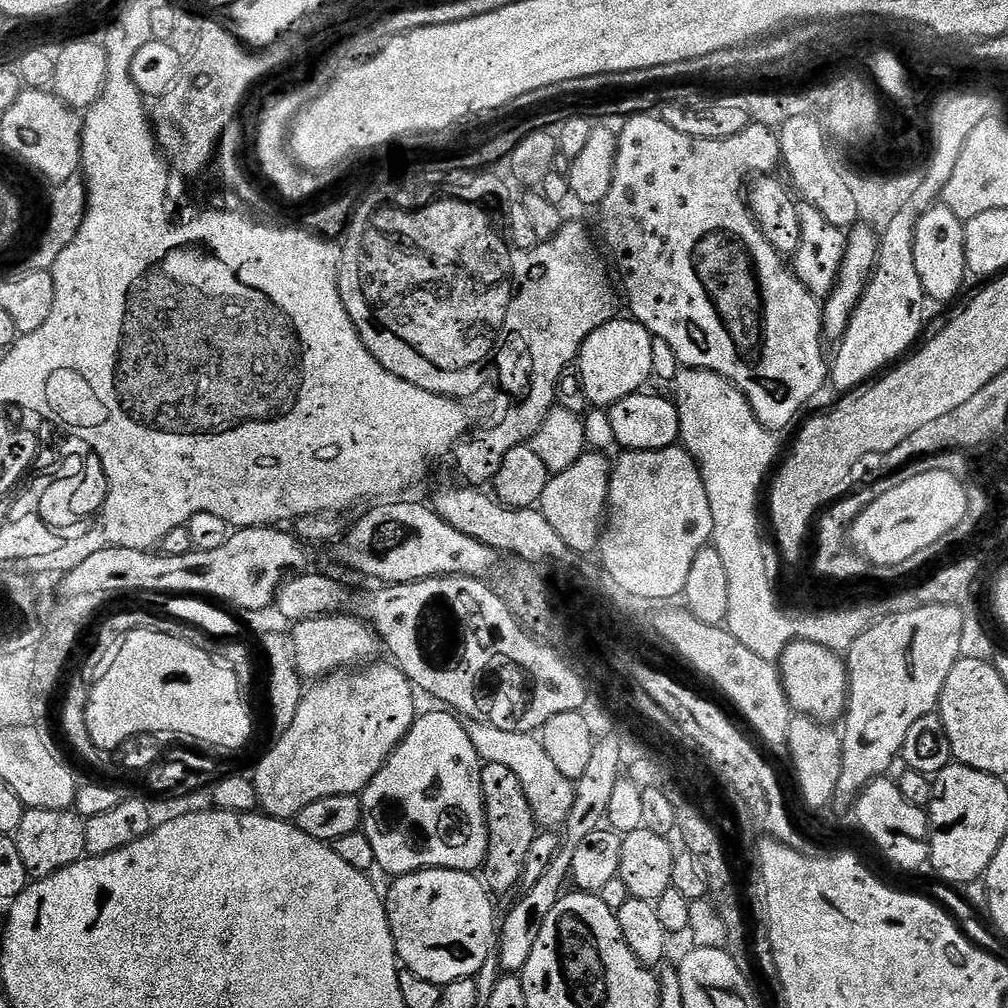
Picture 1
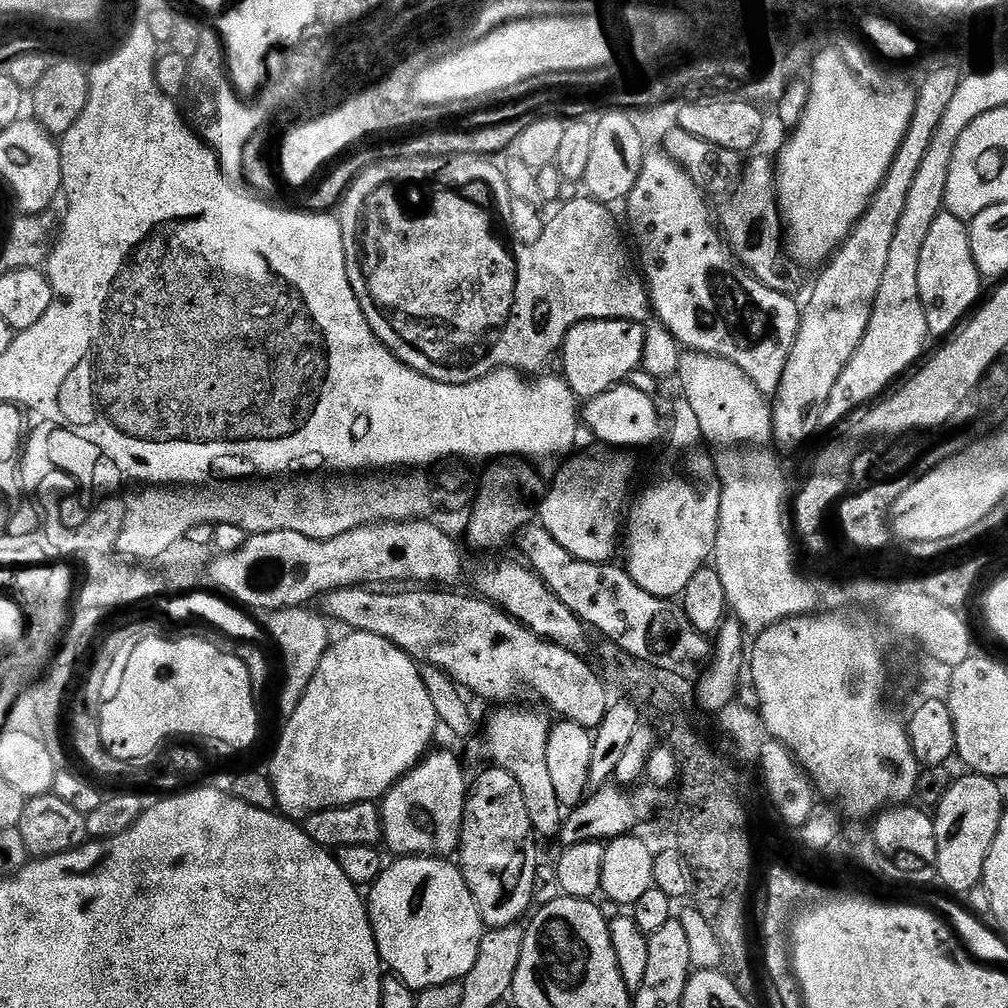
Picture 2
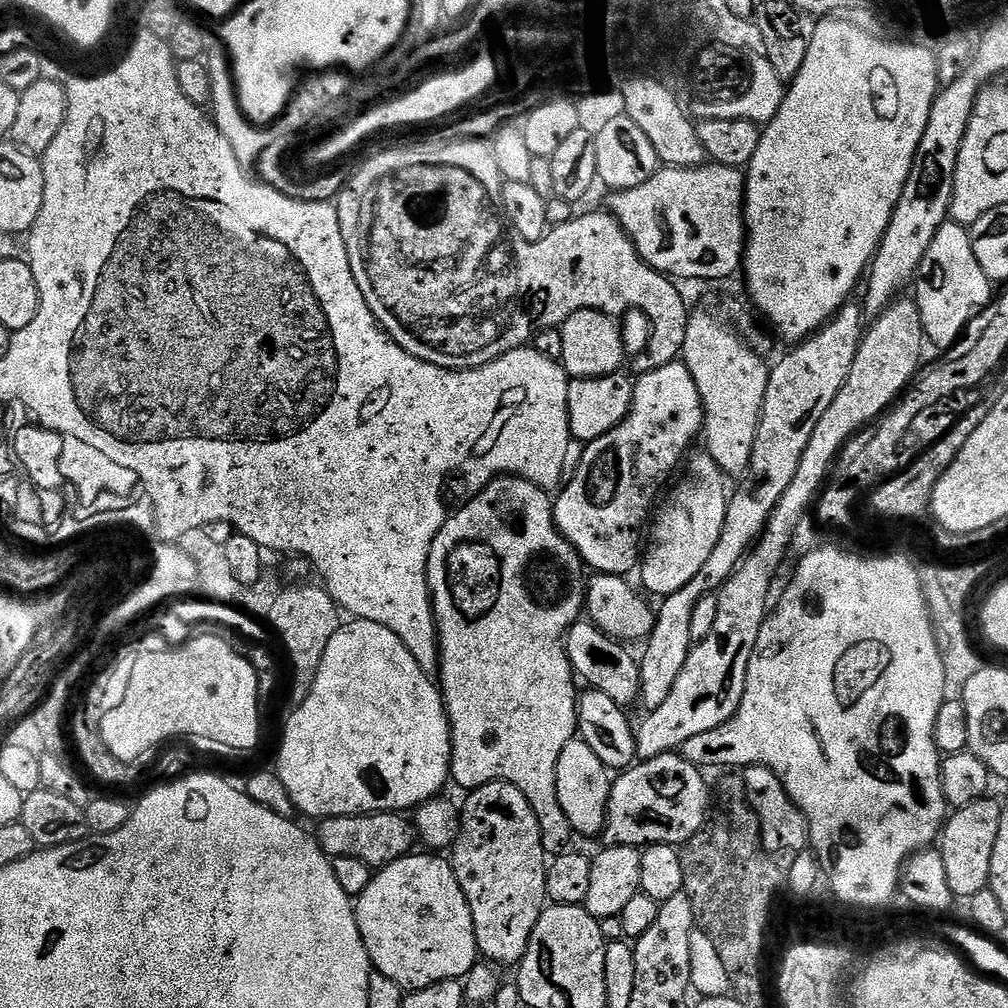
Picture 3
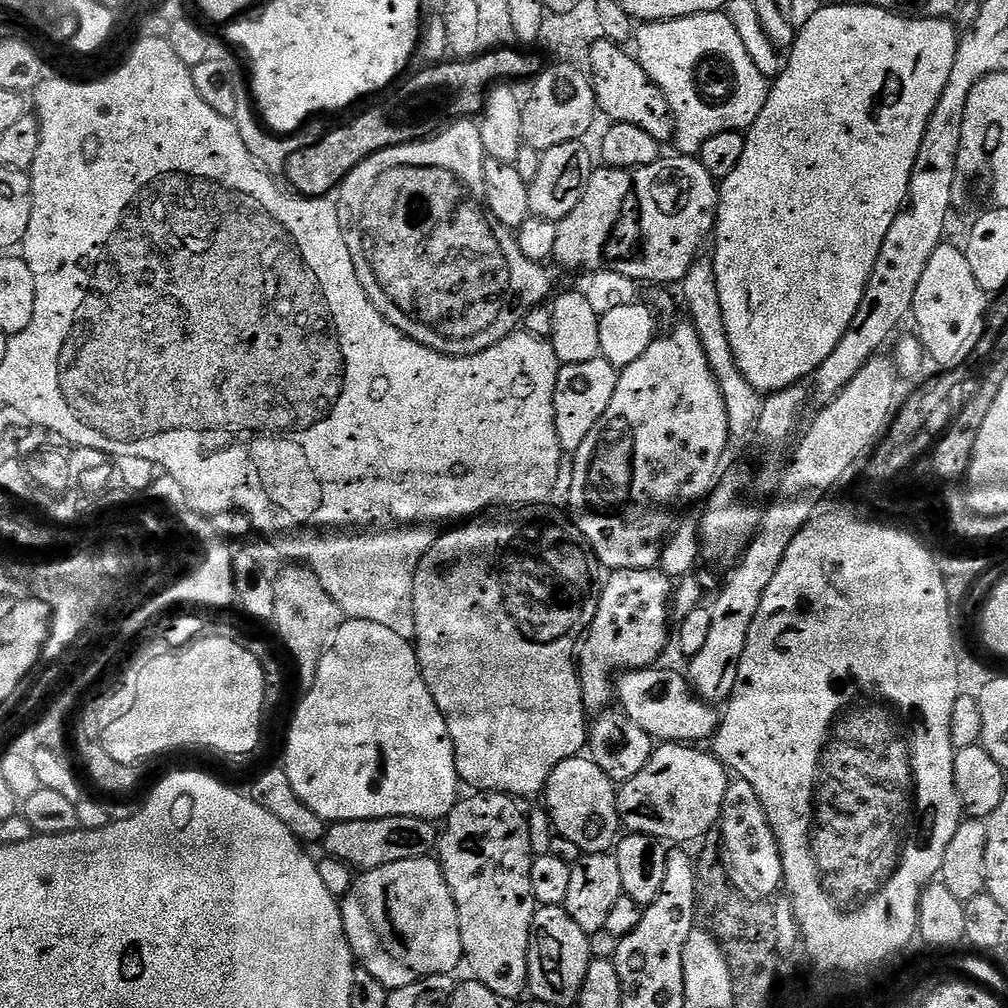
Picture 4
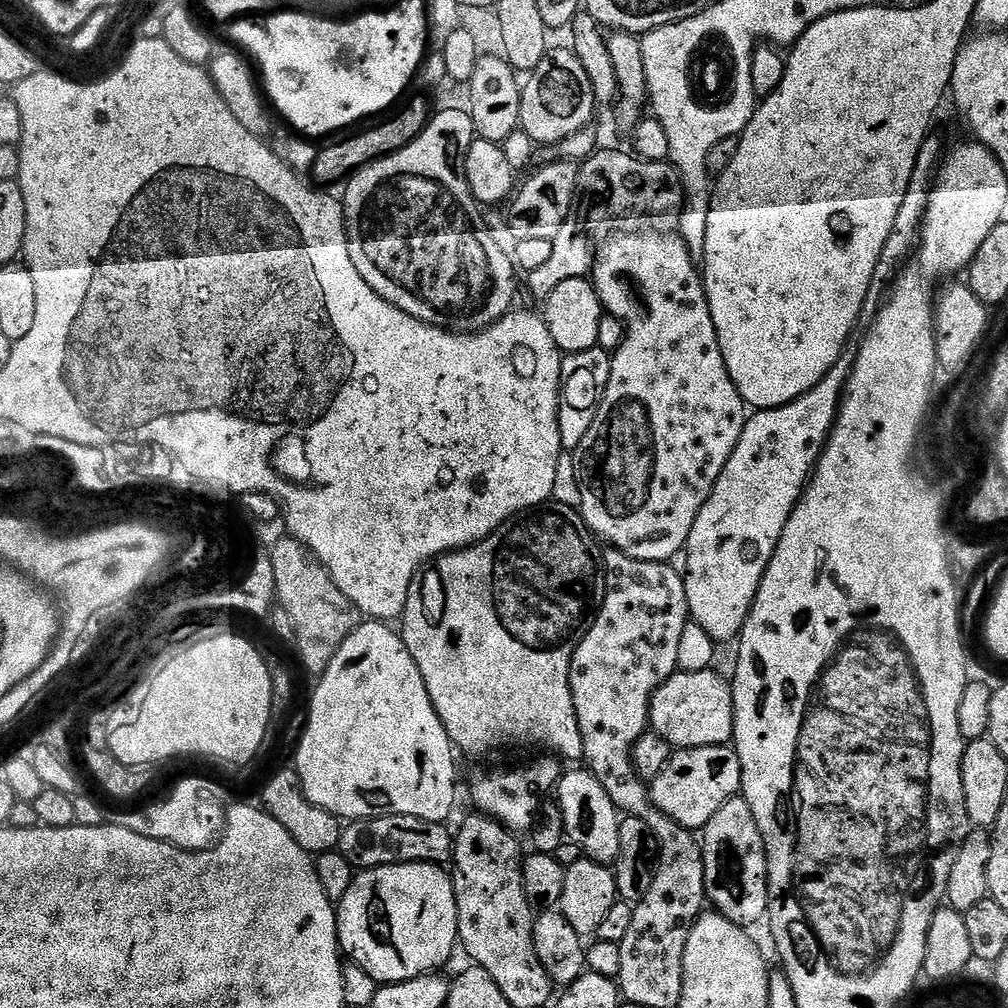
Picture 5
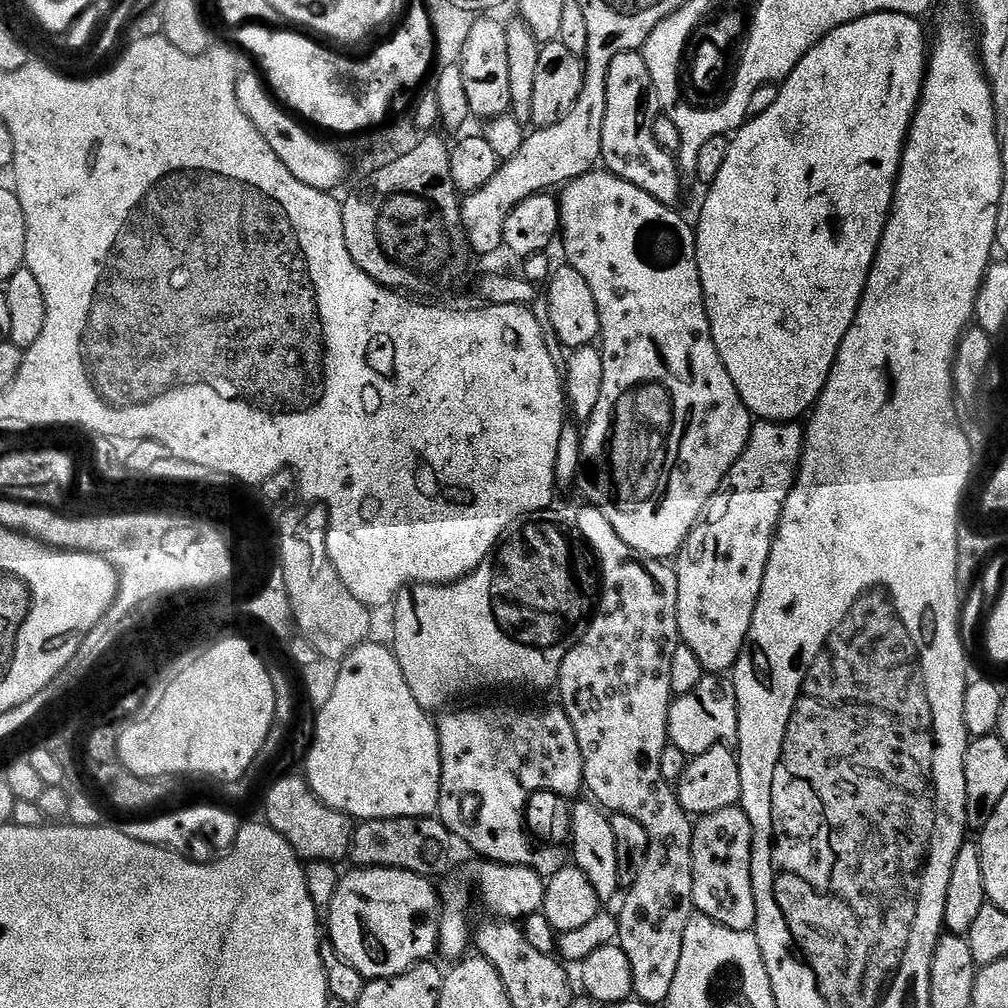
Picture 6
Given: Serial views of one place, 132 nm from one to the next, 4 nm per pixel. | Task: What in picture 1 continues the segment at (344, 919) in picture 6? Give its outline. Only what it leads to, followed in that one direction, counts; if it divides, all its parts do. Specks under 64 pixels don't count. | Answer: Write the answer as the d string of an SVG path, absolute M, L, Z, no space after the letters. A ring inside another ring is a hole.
M423 868L420 872L395 877L391 883L388 892L386 888L386 903L390 930L396 943L396 955L401 965L411 975L437 986L479 977L482 966L493 959L498 944L498 916L496 920L496 908L491 900L493 897L485 881L470 872Z

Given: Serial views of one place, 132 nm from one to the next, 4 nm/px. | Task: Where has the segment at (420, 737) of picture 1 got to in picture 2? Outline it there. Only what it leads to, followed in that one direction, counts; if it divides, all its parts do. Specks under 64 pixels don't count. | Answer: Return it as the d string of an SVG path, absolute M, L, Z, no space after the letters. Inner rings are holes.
M429 751L428 755L416 767L409 770L397 782L379 805L380 817L384 823L383 843L397 857L430 856L433 858L448 858L459 849L464 807L468 805L470 795L470 780L464 777L464 768L460 760L452 752Z

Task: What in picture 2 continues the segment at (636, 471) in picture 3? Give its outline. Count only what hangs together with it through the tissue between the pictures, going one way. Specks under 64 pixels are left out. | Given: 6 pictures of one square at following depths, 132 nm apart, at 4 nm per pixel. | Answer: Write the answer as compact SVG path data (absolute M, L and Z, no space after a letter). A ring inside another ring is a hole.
M624 450L573 455L545 491L538 509L539 523L574 558L606 564L615 557L612 555L616 552L616 539L622 536L622 517L629 503L628 487L632 484L632 460L628 456L631 455Z

